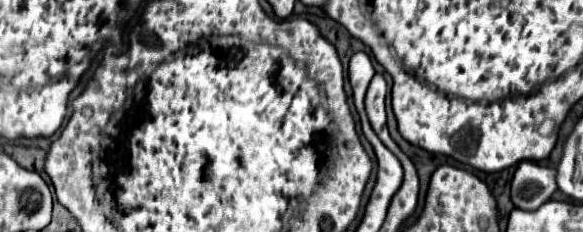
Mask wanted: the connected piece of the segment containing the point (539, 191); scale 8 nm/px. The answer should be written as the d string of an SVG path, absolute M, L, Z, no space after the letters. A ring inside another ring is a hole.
M533 161L519 163L511 181L511 201L519 209L537 209L555 193L555 169Z

